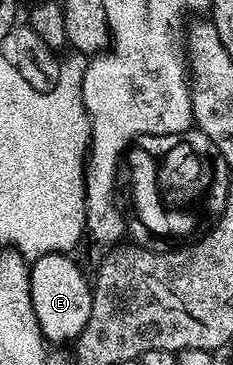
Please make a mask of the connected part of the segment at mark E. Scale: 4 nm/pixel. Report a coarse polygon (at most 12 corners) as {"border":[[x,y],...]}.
{"border":[[67,252],[30,263],[44,339],[65,344],[89,324],[92,283]]}

